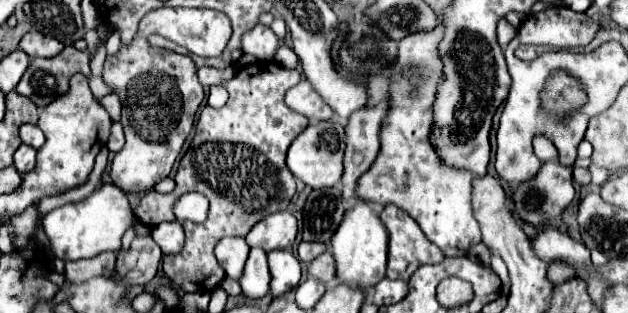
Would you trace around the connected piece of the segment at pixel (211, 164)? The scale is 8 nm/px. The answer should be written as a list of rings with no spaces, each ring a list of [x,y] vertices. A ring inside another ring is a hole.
[[[256,61],[256,63],[250,63],[246,67],[240,67],[238,73],[230,81],[224,83],[224,87],[230,93],[228,103],[222,109],[212,109],[210,105],[206,105],[202,109],[198,125],[196,125],[196,135],[190,143],[190,149],[180,159],[180,165],[178,165],[178,171],[174,177],[176,189],[168,195],[160,195],[156,191],[146,191],[142,195],[138,207],[134,209],[134,215],[138,217],[140,223],[154,227],[162,221],[174,221],[172,205],[180,195],[184,195],[188,191],[198,191],[210,199],[210,213],[208,213],[208,219],[204,223],[198,225],[192,221],[184,221],[182,227],[186,233],[186,245],[184,245],[182,253],[168,255],[162,261],[166,277],[180,291],[184,291],[184,293],[188,293],[188,291],[200,291],[200,293],[214,291],[220,285],[220,281],[224,279],[224,269],[218,265],[218,261],[214,257],[216,243],[226,235],[246,237],[246,233],[260,219],[264,219],[276,211],[288,209],[288,205],[296,193],[296,183],[294,183],[294,175],[286,167],[286,151],[288,151],[290,143],[308,127],[308,119],[304,115],[294,113],[284,103],[284,93],[290,87],[294,87],[296,83],[300,83],[300,79],[302,79],[302,75],[296,69],[288,71],[280,63],[272,63],[272,61]]]

